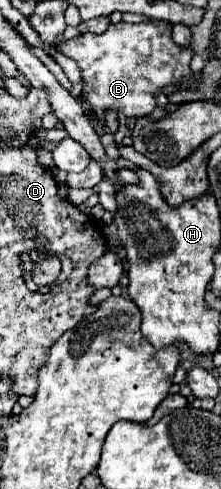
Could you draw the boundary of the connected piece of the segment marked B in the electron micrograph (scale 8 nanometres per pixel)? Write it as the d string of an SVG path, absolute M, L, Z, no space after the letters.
M140 22L112 24L104 34L82 34L62 46L60 52L70 54L82 70L82 96L94 106L100 120L108 110L116 110L120 118L140 118L156 108L154 92L170 84L188 84L192 78L190 48L180 48L172 40L172 24L168 22Z

